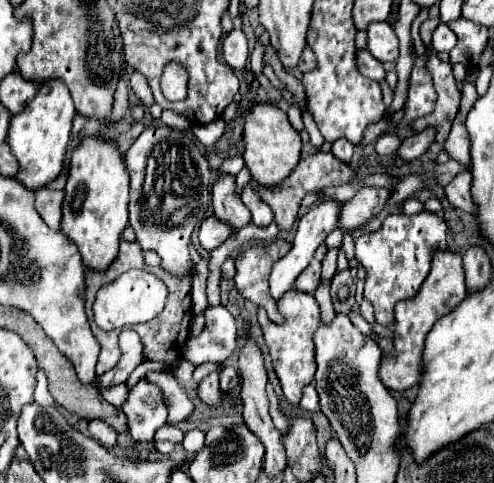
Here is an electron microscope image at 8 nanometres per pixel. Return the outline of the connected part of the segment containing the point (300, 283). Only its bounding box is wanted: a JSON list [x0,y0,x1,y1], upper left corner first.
[294,259,320,295]

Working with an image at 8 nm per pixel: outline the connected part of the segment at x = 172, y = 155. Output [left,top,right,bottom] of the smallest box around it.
[126,125,210,275]

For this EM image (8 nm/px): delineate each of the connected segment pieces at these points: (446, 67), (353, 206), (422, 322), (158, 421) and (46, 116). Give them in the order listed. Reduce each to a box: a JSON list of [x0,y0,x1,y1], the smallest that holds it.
[[408,53,460,141],[340,187,392,231],[380,251,468,391],[120,379,168,441],[8,79,76,189]]

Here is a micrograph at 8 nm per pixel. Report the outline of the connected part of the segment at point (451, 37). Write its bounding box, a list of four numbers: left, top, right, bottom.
[432,23,456,51]

